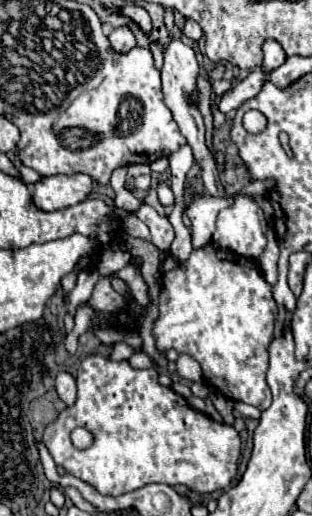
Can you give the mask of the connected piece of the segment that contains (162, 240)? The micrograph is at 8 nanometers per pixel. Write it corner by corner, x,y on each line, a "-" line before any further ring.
141,205
133,215
137,215
151,231
151,241
155,243
157,249
169,249
173,239
175,239
175,229
169,223
167,217
161,217
153,207
149,205

